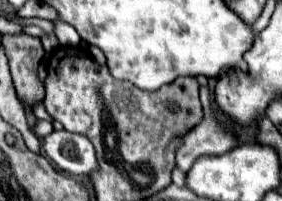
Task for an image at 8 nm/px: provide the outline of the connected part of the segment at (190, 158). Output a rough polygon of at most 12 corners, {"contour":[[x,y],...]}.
{"contour":[[209,88],[199,94],[203,122],[185,134],[177,166],[189,172],[199,156],[239,144],[219,120]]}

